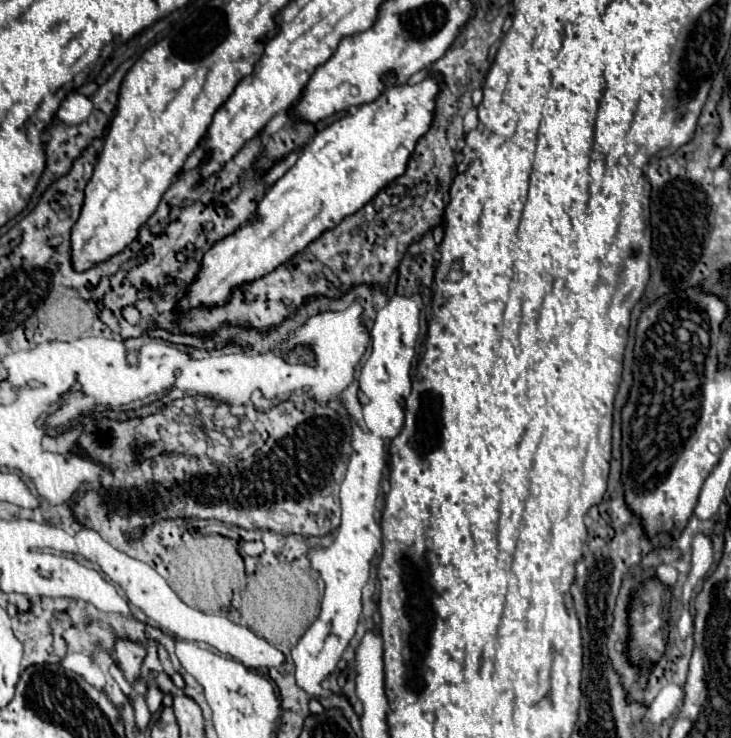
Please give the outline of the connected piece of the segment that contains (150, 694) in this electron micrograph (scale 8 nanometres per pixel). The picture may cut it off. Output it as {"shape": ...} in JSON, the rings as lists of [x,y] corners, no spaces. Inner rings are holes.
{"shape":[[[149,685],[149,689],[147,689],[147,705],[149,705],[151,713],[161,709],[161,697],[163,697],[161,689],[157,685]]]}

